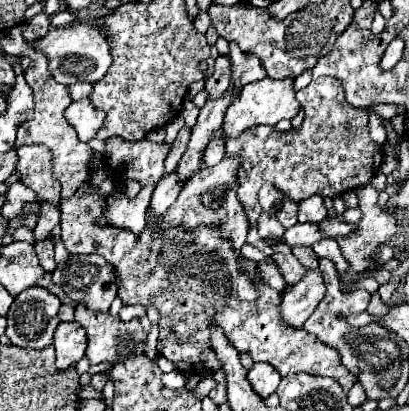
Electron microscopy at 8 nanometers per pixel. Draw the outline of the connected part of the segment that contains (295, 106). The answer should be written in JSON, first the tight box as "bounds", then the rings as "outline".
{"bounds":[224,77,300,137],"outline":[[[264,77],[256,83],[250,83],[242,89],[240,97],[234,99],[234,103],[228,107],[226,117],[224,117],[224,135],[226,137],[240,137],[242,131],[248,127],[266,123],[266,125],[276,125],[280,119],[292,119],[300,109],[300,103],[296,99],[294,91],[294,79],[270,79]]]}

